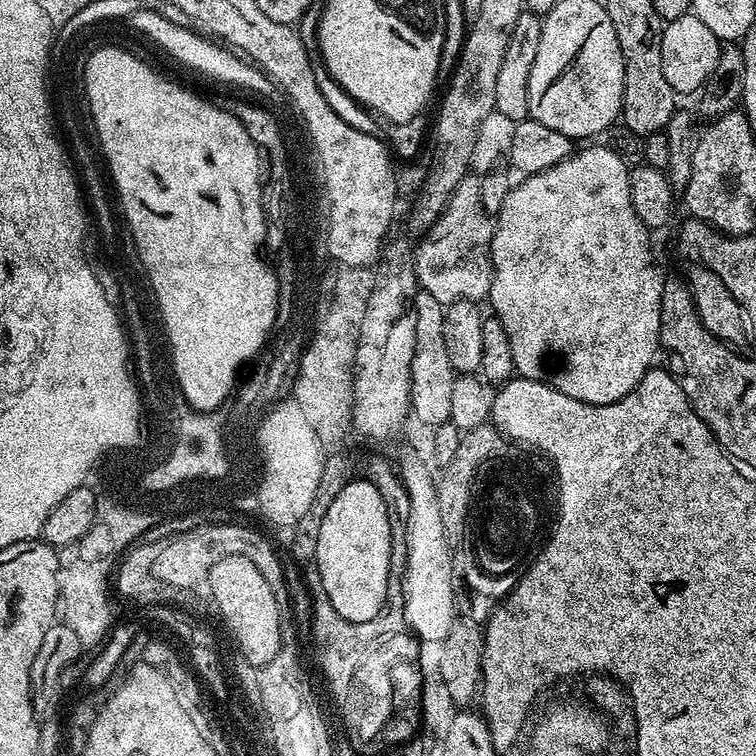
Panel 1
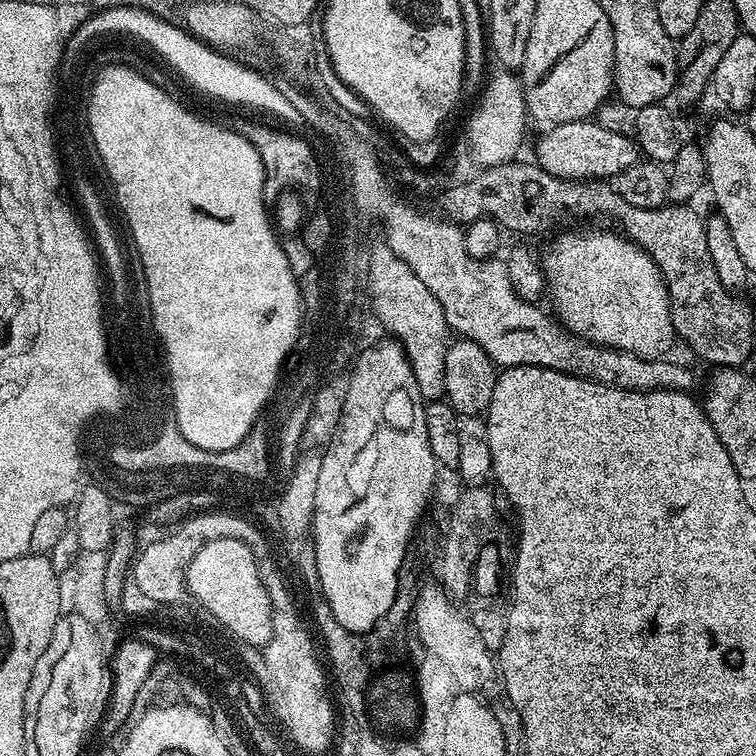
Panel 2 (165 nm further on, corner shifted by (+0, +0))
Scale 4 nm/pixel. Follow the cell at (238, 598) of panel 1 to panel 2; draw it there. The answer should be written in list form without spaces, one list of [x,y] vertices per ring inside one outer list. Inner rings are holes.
[[[234,538],[206,542],[190,562],[186,588],[200,600],[205,613],[220,616],[247,640],[264,640],[271,636],[270,598],[260,577],[260,565],[252,548]]]

